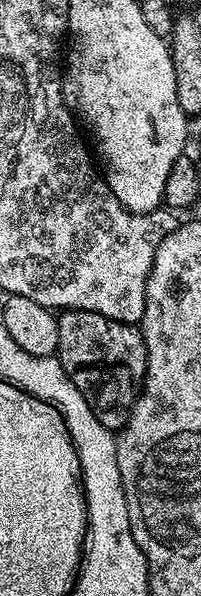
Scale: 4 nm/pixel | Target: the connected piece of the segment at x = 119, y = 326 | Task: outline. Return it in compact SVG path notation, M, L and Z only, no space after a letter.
M61 310L58 315L58 358L68 379L82 393L94 417L113 433L128 424L128 415L144 386L146 345L139 326L114 321L93 311Z

